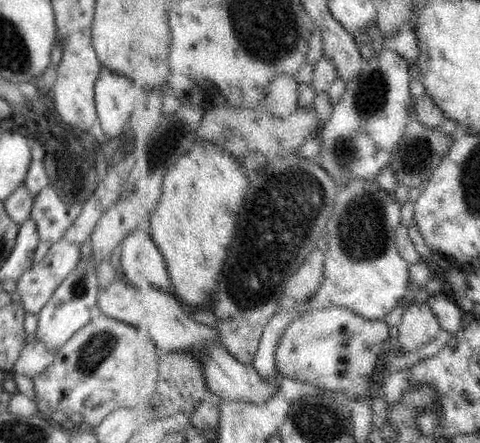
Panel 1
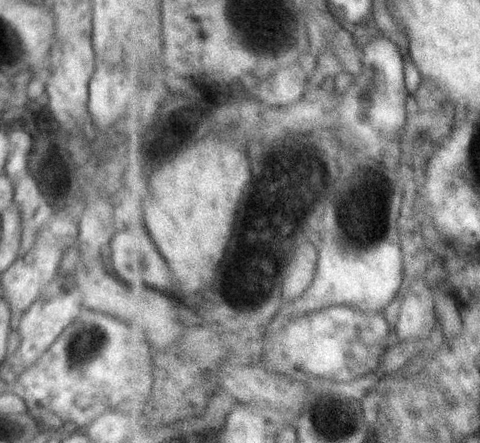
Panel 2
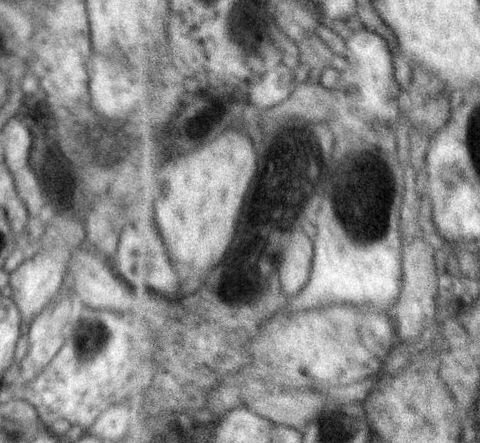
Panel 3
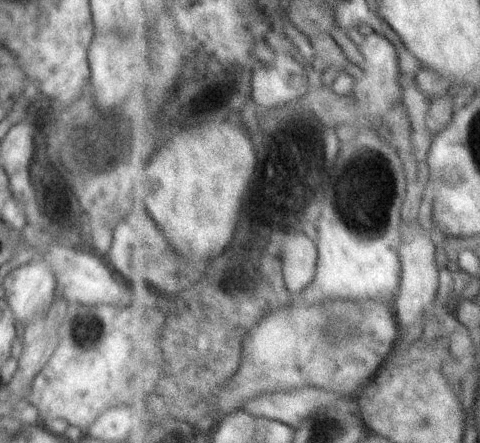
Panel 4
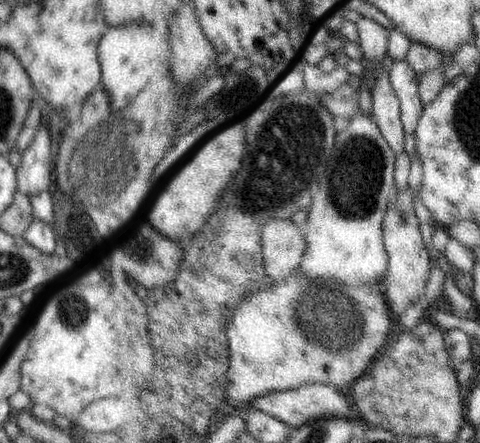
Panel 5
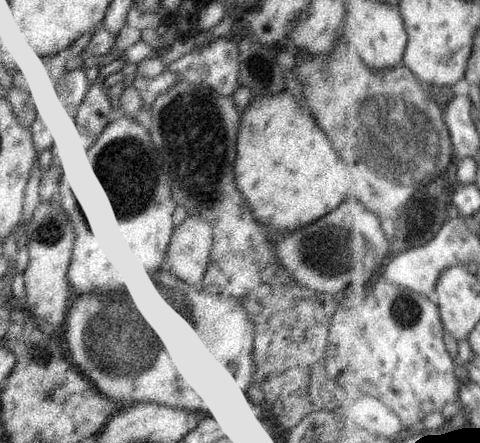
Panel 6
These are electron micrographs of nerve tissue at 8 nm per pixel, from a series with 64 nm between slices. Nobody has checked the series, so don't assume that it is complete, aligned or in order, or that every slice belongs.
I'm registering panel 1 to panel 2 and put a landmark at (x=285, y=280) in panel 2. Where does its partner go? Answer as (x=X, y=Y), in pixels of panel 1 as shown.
(x=291, y=277)

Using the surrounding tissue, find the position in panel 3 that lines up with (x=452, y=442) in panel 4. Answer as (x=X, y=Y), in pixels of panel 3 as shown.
(x=451, y=442)

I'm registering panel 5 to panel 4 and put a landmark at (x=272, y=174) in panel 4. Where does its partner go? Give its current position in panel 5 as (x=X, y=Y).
(x=265, y=167)

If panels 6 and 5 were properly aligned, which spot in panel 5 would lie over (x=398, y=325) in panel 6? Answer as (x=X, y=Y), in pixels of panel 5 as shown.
(x=78, y=319)

